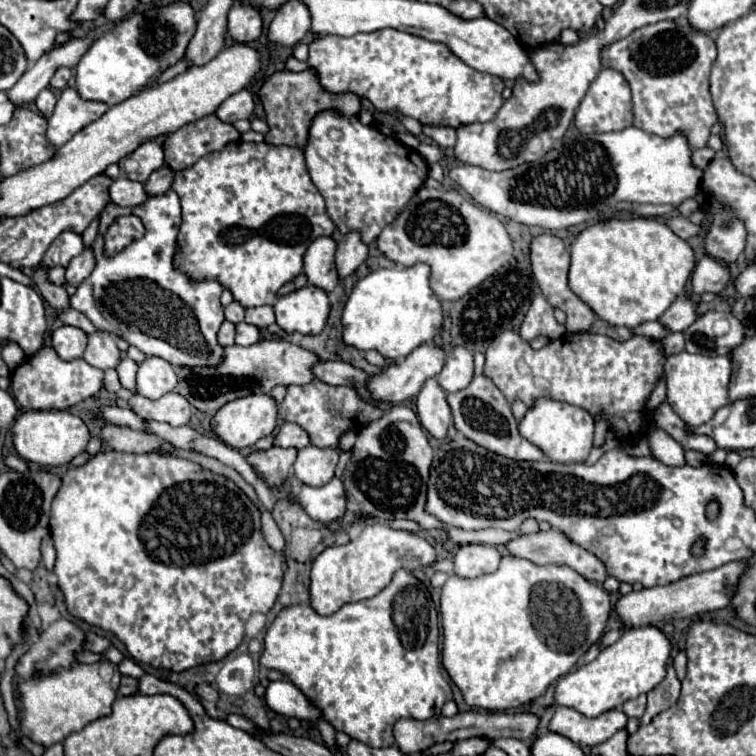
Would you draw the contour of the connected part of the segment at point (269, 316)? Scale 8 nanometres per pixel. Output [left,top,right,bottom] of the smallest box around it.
[245,306,275,328]

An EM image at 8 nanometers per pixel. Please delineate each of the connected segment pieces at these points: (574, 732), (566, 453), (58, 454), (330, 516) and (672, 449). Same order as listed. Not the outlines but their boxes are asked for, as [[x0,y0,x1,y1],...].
[[549,706,627,746],[519,398,593,462],[13,410,91,468],[297,478,347,524],[649,428,685,466]]

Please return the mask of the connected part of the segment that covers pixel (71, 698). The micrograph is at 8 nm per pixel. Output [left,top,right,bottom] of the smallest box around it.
[17,662,121,748]

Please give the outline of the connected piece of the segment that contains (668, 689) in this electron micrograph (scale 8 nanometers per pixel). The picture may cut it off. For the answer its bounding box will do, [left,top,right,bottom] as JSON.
[645,664,681,716]

